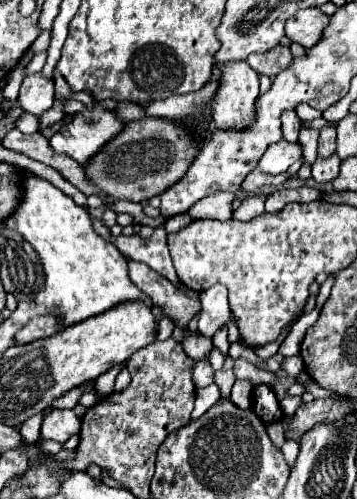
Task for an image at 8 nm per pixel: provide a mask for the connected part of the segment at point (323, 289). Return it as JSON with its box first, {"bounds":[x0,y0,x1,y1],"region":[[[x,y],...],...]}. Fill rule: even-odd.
{"bounds":[316,273,336,309],"region":[[[336,273],[328,275],[328,279],[320,285],[320,293],[318,293],[318,297],[316,297],[316,305],[318,305],[318,309],[322,307],[322,303],[326,303],[328,295],[330,295],[330,289],[332,289],[332,283],[334,283],[334,275],[336,275]]]}

